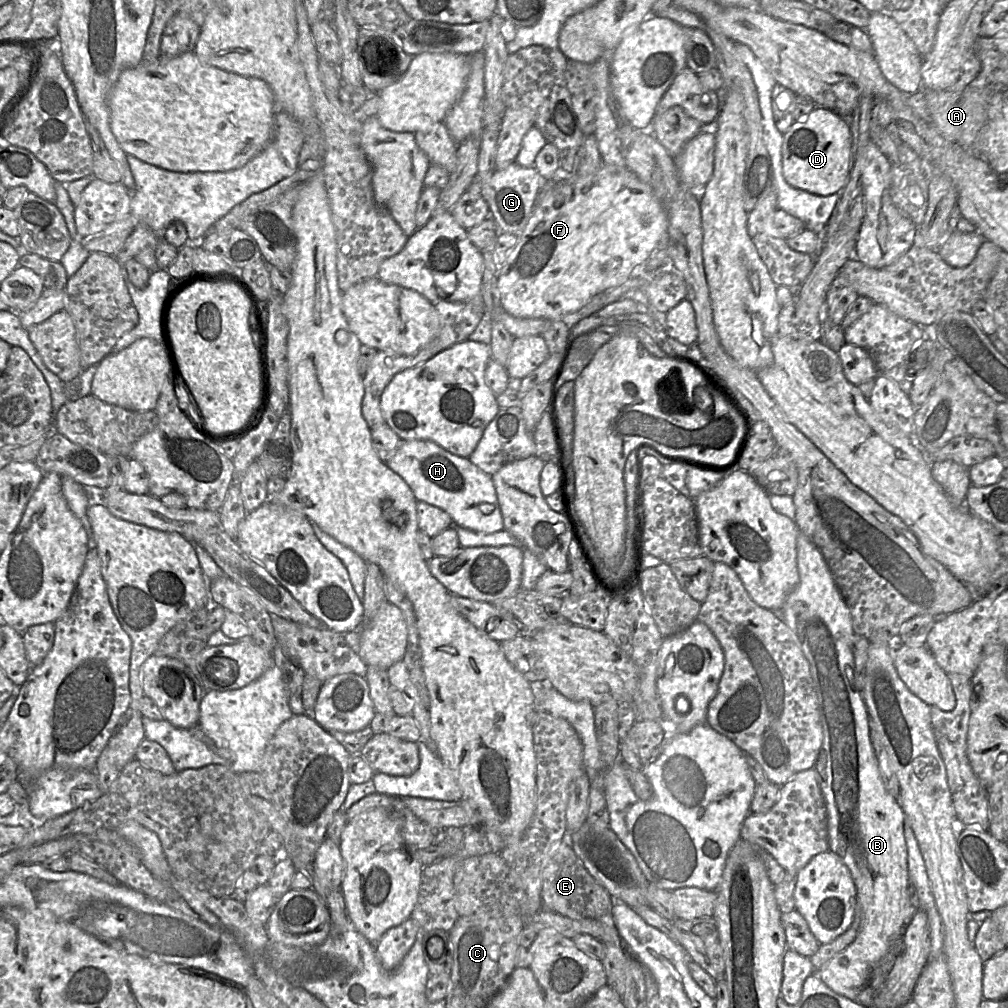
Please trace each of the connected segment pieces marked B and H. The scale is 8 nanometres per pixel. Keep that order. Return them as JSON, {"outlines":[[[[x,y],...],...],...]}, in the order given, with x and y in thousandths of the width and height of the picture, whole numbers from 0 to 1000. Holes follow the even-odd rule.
{"outlines":[[[[794,529],[791,535],[791,561],[793,579],[783,589],[776,604],[779,619],[793,636],[803,657],[812,690],[816,737],[807,763],[812,767],[819,800],[822,844],[831,848],[843,863],[849,879],[849,897],[855,903],[855,915],[847,934],[814,960],[813,969],[830,986],[850,992],[859,978],[861,968],[866,970],[869,961],[878,953],[886,953],[887,956],[893,943],[893,932],[907,906],[900,886],[902,867],[897,829],[898,807],[891,794],[877,779],[863,730],[860,702],[854,686],[846,682],[848,656],[845,632],[848,628],[842,603],[828,579],[815,549],[797,529]]],[[[409,437],[399,438],[392,450],[382,459],[406,481],[414,497],[440,506],[450,520],[479,529],[500,525],[487,471],[476,466],[464,454],[450,451],[429,438]],[[477,499],[489,500],[491,504],[488,509],[481,511],[475,505]]]]}

